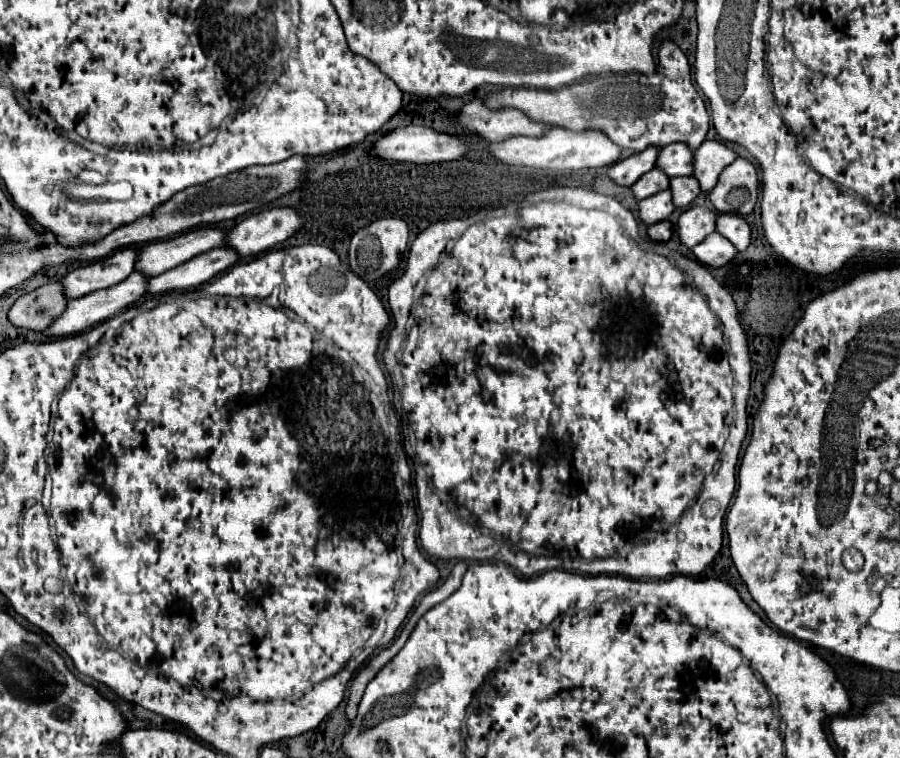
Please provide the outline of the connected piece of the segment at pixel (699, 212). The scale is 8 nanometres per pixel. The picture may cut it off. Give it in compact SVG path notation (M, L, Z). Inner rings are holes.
M689 207L677 221L677 235L685 247L699 245L709 233L715 231L717 215L707 207Z

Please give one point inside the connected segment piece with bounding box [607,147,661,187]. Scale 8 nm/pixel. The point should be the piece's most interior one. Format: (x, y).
(625, 172)

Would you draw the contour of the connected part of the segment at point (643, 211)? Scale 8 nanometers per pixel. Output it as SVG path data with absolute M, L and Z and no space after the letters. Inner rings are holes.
M661 191L657 195L651 195L643 201L639 201L639 219L645 225L655 225L659 221L669 219L669 215L673 213L673 201L671 201L671 191Z

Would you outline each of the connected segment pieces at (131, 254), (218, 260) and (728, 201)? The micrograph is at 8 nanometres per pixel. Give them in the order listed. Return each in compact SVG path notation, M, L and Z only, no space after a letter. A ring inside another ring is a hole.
M119 249L103 261L95 261L69 271L61 281L63 291L67 291L67 299L79 299L93 291L121 283L133 273L135 259L137 249Z
M211 249L207 253L201 253L199 257L193 257L191 261L169 269L157 277L151 277L147 283L147 295L165 293L165 291L185 291L199 287L207 281L211 281L215 275L223 273L225 269L233 267L237 263L239 255L233 249Z
M735 159L727 165L715 189L709 193L709 199L719 213L735 213L749 215L757 203L759 191L759 175L753 163L747 159Z

